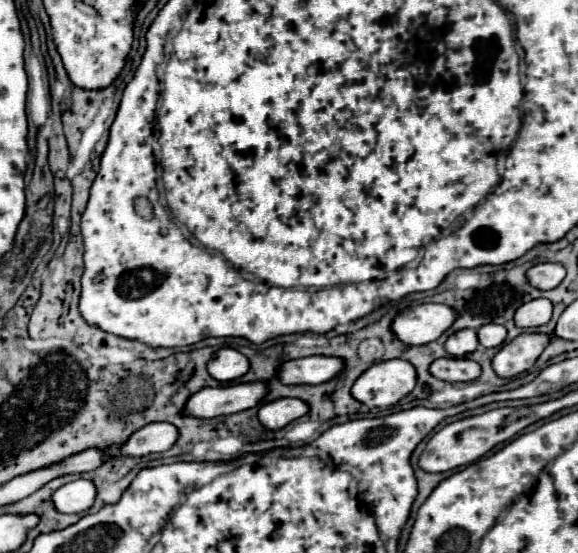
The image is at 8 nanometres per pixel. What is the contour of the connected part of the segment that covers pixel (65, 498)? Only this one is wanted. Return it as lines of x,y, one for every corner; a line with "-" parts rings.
76,479
54,491
52,503
60,513
82,513
92,507
94,497
96,497
94,483
86,479

